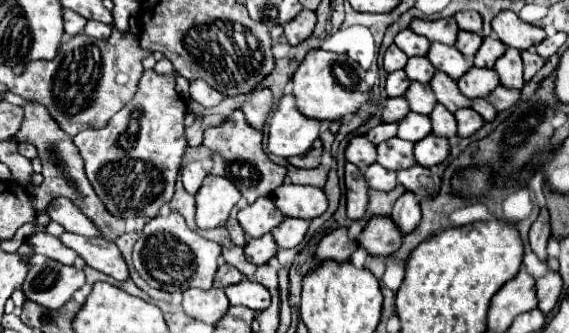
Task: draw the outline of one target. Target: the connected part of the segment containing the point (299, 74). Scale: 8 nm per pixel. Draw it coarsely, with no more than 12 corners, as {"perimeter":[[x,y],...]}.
{"perimeter":[[310,50],[292,76],[298,110],[354,114],[370,96],[346,54]]}

